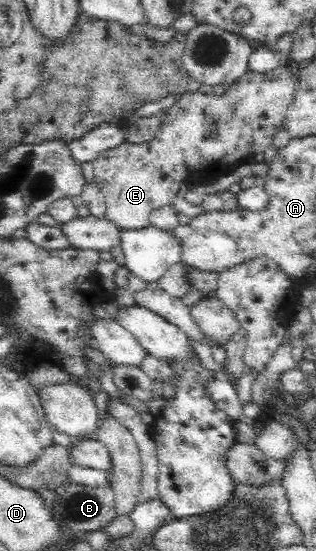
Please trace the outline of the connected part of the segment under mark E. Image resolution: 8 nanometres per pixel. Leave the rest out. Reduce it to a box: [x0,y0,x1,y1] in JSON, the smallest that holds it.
[92,64,297,230]

